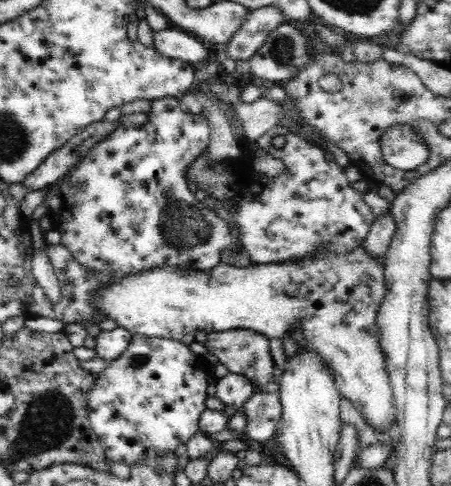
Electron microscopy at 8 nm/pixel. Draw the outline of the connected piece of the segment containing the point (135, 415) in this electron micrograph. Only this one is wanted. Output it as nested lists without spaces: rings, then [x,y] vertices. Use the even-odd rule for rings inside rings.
[[[133,334],[123,351],[101,370],[87,392],[87,417],[100,448],[107,460],[121,462],[128,468],[146,460],[174,452],[186,444],[197,430],[197,422],[204,408],[206,376],[210,365],[202,363],[202,357],[194,355],[188,346],[175,340],[160,337],[144,337]]]

